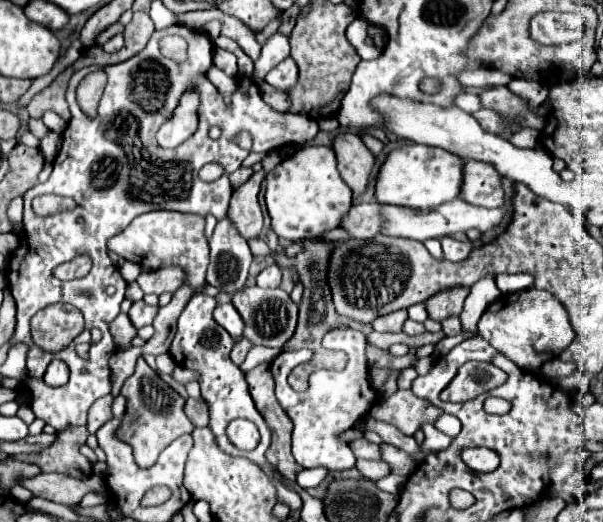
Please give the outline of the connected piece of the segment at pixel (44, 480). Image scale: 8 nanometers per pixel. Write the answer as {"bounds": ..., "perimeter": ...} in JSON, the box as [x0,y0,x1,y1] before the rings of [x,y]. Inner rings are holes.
{"bounds":[19,473,101,505],"perimeter":[[[41,473],[31,479],[19,479],[19,485],[37,497],[45,497],[55,503],[77,505],[89,491],[101,491],[101,477],[93,475],[87,481],[77,481],[61,473]]]}

